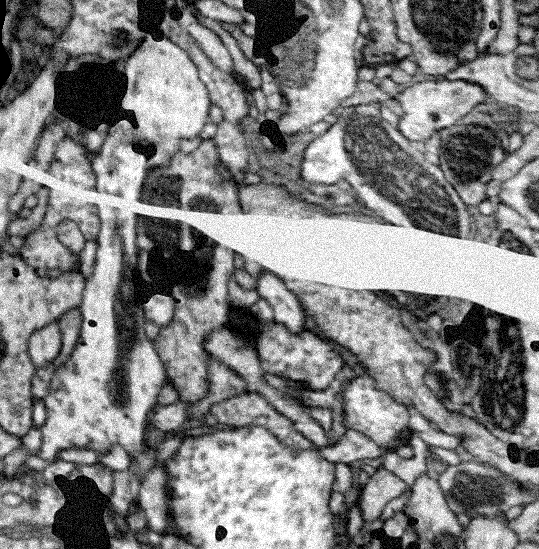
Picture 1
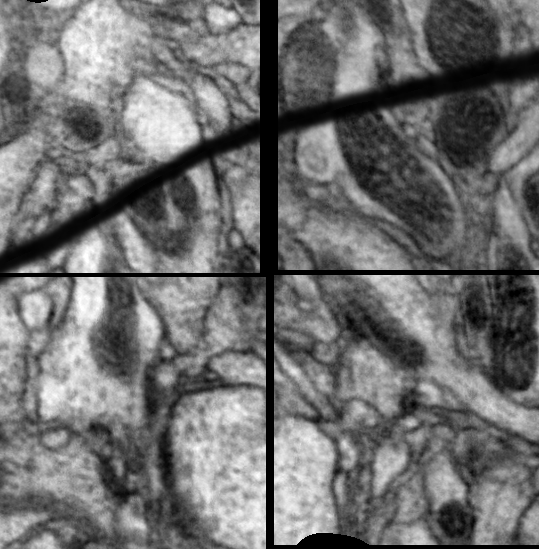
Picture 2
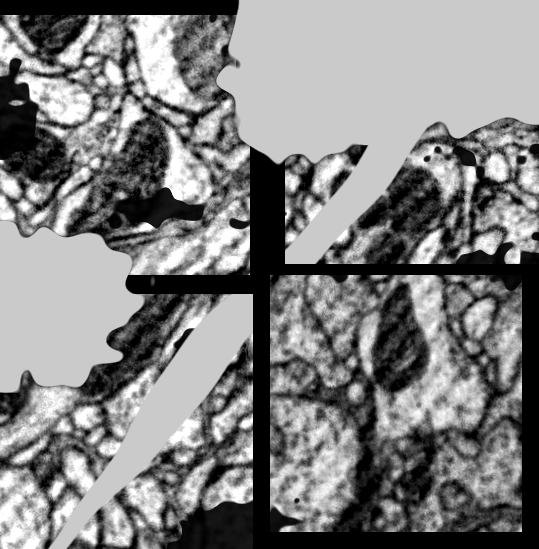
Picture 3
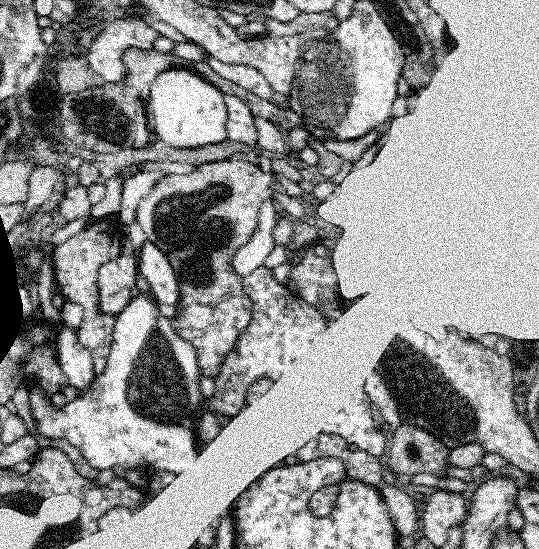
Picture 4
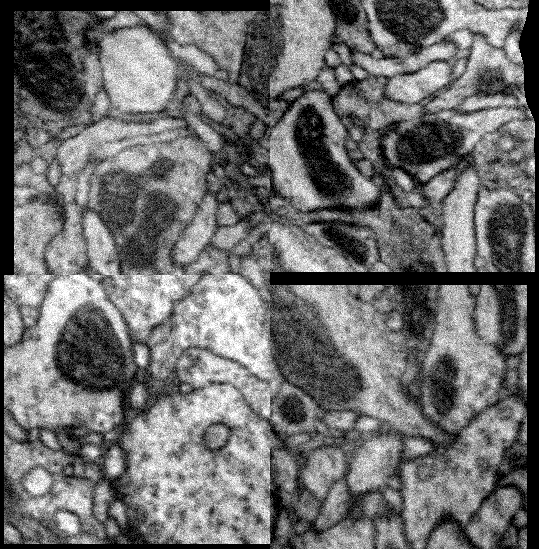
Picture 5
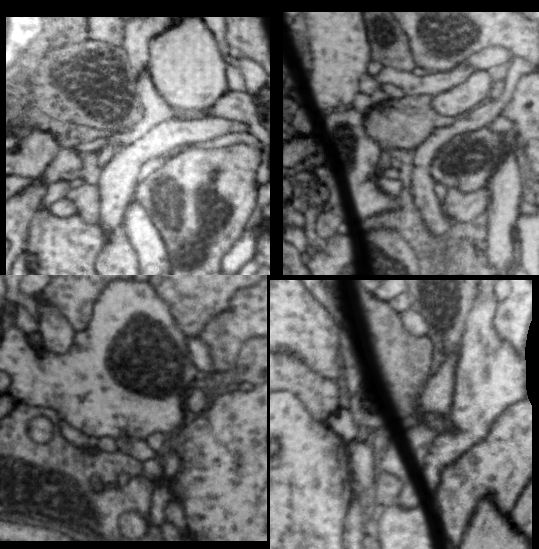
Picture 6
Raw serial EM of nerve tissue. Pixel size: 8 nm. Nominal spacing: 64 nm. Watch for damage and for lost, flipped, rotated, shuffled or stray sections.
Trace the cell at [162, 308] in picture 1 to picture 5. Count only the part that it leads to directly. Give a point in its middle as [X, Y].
[103, 255]

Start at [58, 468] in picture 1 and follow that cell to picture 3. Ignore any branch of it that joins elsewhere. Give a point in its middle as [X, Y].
[467, 447]

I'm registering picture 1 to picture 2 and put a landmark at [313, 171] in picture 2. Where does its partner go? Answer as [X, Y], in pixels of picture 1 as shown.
[320, 173]

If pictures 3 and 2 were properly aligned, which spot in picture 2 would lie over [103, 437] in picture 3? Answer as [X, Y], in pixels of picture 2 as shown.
[407, 413]

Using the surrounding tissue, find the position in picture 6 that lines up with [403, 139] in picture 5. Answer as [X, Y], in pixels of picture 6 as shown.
[442, 157]

